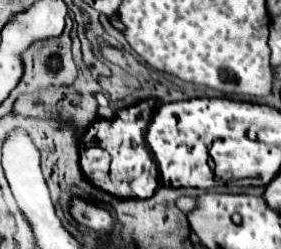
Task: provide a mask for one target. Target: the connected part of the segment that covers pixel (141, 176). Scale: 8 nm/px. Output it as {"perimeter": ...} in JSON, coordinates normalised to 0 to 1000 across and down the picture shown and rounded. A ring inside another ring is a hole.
{"perimeter":[[[516,402],[473,418],[459,434],[416,442],[409,474],[352,482],[338,474],[317,514],[302,522],[288,578],[281,578],[281,667],[295,707],[367,771],[388,771],[409,795],[459,803],[459,795],[537,795],[559,763],[566,691],[516,594],[516,514],[544,466],[544,434],[559,426],[552,402]],[[345,554],[352,594],[324,594],[317,570]]]}

